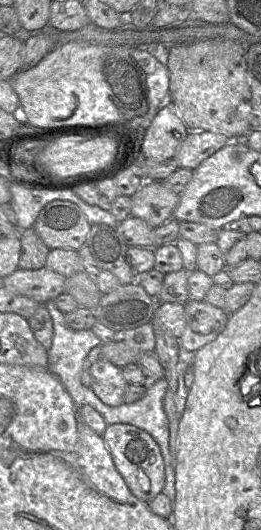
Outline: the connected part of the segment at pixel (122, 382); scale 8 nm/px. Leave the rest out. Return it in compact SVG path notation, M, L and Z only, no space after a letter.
M98 359L89 366L91 390L108 406L119 406L123 402L128 386L122 369L112 363Z

